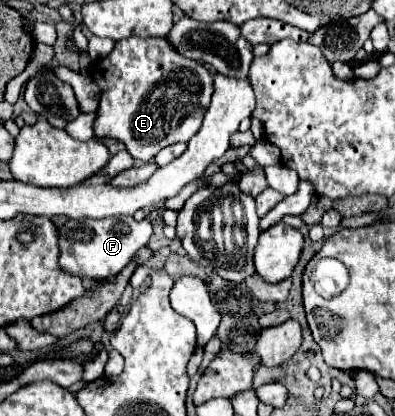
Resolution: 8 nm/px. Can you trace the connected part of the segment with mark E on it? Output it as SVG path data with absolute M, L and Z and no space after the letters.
M165 37L117 41L111 55L93 63L93 79L101 89L95 135L119 139L131 157L143 163L167 145L187 143L199 131L213 95L209 69L199 61L181 57Z

